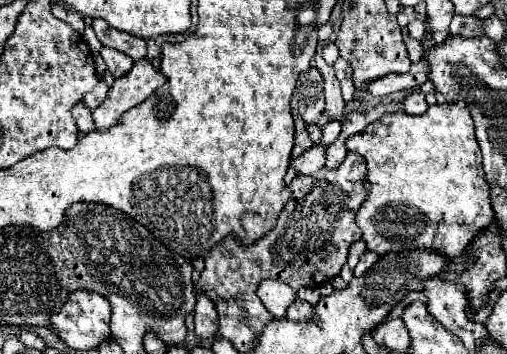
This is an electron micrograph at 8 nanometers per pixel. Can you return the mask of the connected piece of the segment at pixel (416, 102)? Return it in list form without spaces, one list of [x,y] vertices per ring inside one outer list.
[[[419,90],[411,92],[411,94],[409,94],[401,104],[405,106],[405,112],[407,112],[407,114],[423,114],[423,112],[427,110],[425,94],[423,94],[423,92],[419,92]]]

